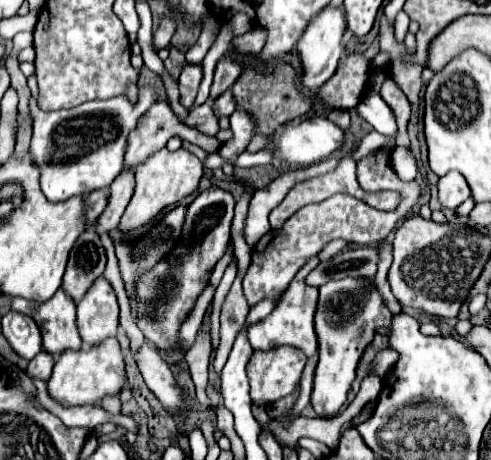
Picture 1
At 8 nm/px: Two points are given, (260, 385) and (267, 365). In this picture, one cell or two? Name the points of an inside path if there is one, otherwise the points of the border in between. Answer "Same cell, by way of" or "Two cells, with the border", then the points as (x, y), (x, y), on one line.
Same cell, by way of (259, 375)

